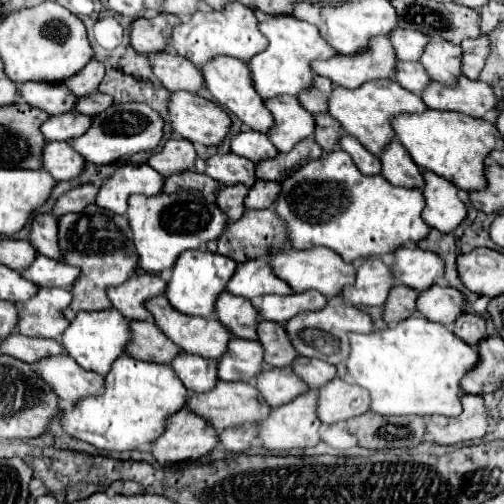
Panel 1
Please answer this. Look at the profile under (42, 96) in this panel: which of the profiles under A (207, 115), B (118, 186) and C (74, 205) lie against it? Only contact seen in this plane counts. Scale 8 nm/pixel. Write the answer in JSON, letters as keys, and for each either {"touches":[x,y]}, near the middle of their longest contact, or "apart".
{"A":"apart","B":"apart","C":"apart"}

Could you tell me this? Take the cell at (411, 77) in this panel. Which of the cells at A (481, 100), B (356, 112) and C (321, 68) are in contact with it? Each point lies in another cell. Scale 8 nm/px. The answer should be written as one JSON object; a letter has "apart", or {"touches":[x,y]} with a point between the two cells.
{"A":{"touches":[426,88]},"B":{"touches":[406,89]},"C":{"touches":[396,70]}}

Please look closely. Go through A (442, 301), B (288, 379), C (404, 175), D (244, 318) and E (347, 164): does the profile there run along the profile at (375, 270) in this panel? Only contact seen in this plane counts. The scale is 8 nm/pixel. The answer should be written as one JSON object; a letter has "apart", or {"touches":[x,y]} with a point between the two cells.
{"A":"apart","B":"apart","C":"apart","D":"apart","E":{"touches":[372,257]}}

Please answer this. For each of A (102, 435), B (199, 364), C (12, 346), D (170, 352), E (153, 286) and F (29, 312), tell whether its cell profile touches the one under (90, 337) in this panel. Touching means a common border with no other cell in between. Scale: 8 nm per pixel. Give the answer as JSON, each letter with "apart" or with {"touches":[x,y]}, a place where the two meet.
{"A":{"touches":[114,363]},"B":"apart","C":{"touches":[63,346]},"D":{"touches":[131,336]},"E":{"touches":[121,313]},"F":{"touches":[64,331]}}

